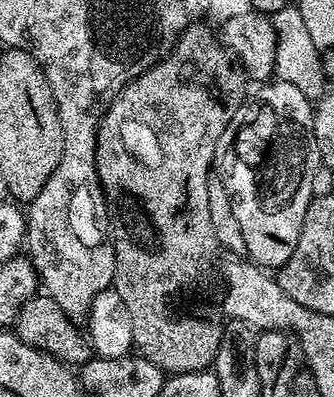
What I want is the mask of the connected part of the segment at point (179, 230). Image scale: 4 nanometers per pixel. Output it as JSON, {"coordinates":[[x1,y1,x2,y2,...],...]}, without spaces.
{"coordinates":[[197,21,187,27,180,38,172,44,172,50,155,63,146,73,139,75,132,83,127,83,115,99,108,104,103,119,100,120,100,128,96,130,96,173,100,178,100,187,104,191,104,200,108,203,110,216,110,242,116,258,116,278,114,290,122,299,122,305,126,307,132,326,132,346,143,358,148,359,154,365,158,365,169,376,178,373,190,373,191,371,206,371,215,364,218,345,220,344,221,328,216,327,212,319,204,316,200,307,195,307,190,300,184,299,187,291,192,291,208,275,212,267,212,247,216,243,214,237,214,225,210,225,210,193,208,192,208,180,210,172,208,166,216,155,216,146,220,143,220,134,228,127,232,119,232,110,236,107,236,95,232,92,232,83,224,79,234,67,234,59,222,46,221,40,208,27,203,27,203,22]]}

